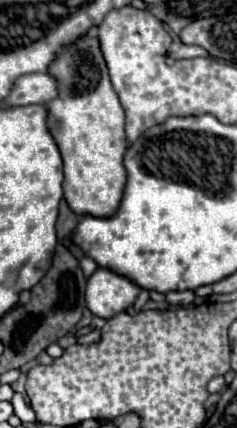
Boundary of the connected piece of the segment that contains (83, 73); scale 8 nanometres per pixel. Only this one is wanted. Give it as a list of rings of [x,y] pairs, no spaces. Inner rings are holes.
[[[80,37],[78,43],[68,45],[60,51],[58,59],[50,67],[50,75],[56,77],[60,95],[48,103],[48,129],[56,139],[62,159],[64,159],[64,197],[68,207],[76,215],[98,215],[110,217],[122,201],[122,191],[126,187],[126,167],[122,155],[126,153],[126,133],[124,133],[124,109],[112,89],[106,63],[102,59],[96,37]]]

